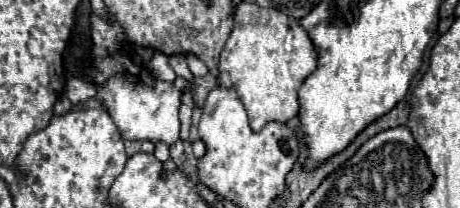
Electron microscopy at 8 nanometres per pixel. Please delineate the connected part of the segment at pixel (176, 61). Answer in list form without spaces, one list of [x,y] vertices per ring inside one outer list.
[[[172,55],[169,57],[169,64],[173,68],[178,77],[182,77],[190,82],[193,82],[194,76],[192,75],[186,58],[182,55]]]

